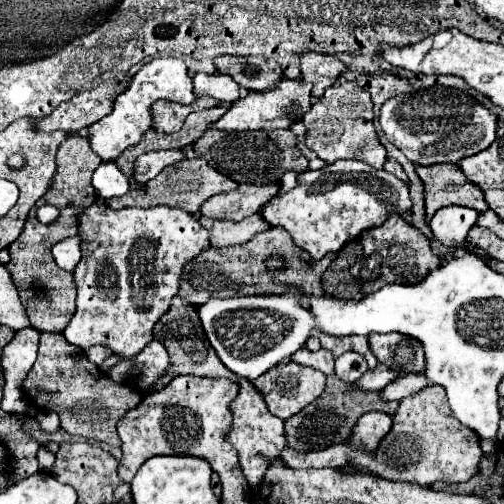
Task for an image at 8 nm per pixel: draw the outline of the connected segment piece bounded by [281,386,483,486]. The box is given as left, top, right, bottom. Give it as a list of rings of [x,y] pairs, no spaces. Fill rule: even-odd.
[[[429,386],[427,390],[415,394],[415,398],[401,400],[399,410],[393,416],[393,428],[387,438],[383,438],[373,456],[361,450],[353,450],[347,442],[317,452],[285,448],[281,454],[283,464],[291,468],[339,468],[347,462],[353,462],[379,478],[391,482],[413,482],[419,486],[431,486],[437,480],[467,482],[477,474],[481,456],[483,452],[479,448],[479,436],[453,416],[443,386]]]

